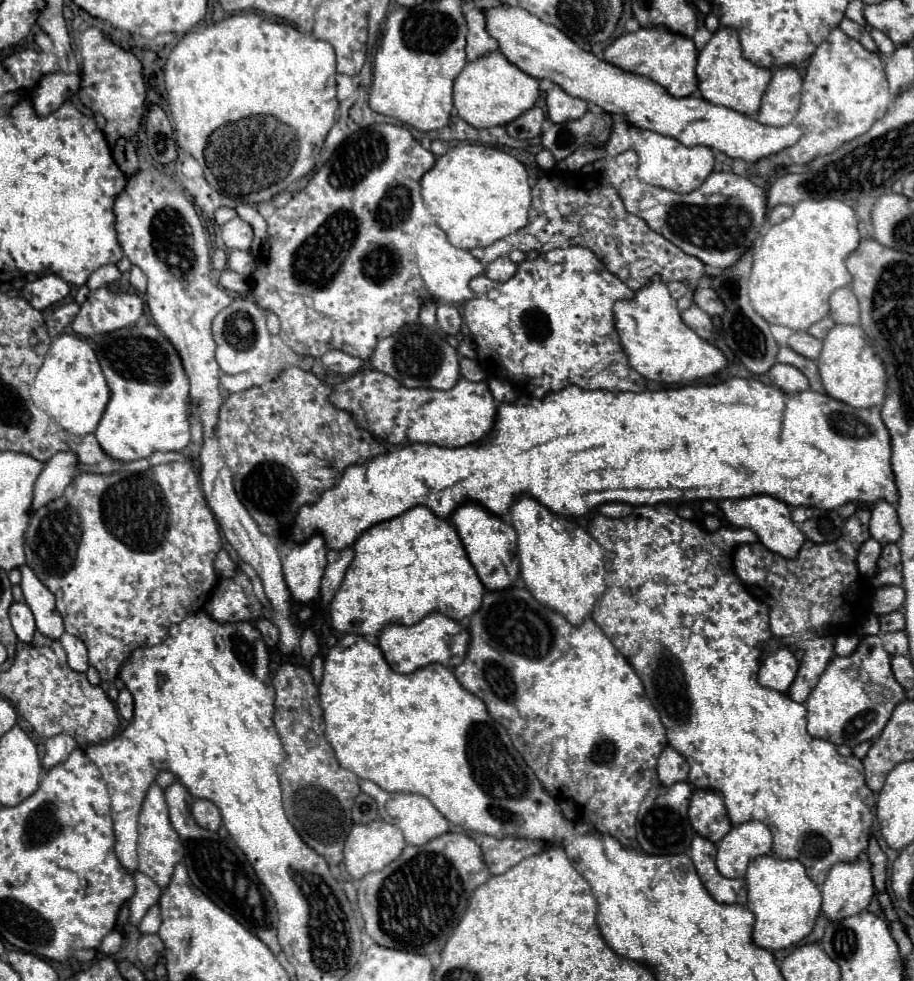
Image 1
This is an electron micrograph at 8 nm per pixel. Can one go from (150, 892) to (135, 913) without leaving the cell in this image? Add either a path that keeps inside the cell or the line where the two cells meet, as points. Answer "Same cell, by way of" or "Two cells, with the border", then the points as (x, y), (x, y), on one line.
Same cell, by way of (144, 902)

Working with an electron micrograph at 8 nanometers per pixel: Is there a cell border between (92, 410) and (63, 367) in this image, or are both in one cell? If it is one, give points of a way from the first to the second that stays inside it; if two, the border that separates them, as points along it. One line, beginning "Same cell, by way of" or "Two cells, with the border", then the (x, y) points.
Same cell, by way of (63, 375)

